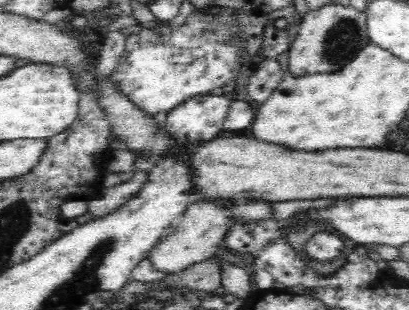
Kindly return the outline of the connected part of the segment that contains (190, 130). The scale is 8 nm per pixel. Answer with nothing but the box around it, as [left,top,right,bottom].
[165,93,233,145]

